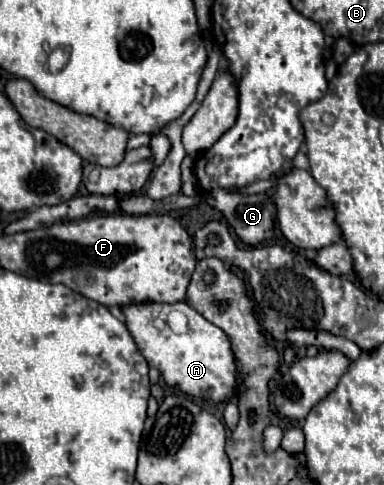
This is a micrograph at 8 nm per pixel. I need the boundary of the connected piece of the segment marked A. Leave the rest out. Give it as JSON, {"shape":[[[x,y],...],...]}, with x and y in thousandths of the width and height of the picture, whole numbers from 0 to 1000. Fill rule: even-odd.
{"shape":[[[484,623],[333,627],[318,635],[318,643],[328,647],[328,672],[359,722],[375,730],[385,755],[417,755],[417,767],[438,796],[453,796],[479,812],[557,829],[589,829],[615,812],[625,788],[594,689],[583,689],[583,680],[573,680],[563,668],[542,664],[526,647],[500,639]],[[443,643],[477,645],[495,664],[495,680],[482,687],[448,685],[432,668],[432,652]]]}

